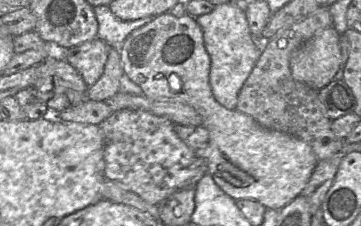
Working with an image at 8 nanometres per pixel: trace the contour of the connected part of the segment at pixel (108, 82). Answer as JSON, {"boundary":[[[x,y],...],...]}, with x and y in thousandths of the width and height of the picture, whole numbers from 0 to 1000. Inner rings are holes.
{"boundary":[[[307,204],[299,257],[291,283],[285,327],[274,354],[255,381],[244,385],[244,434],[258,447],[296,447],[332,403],[332,345],[343,327],[332,257],[330,204]]]}

